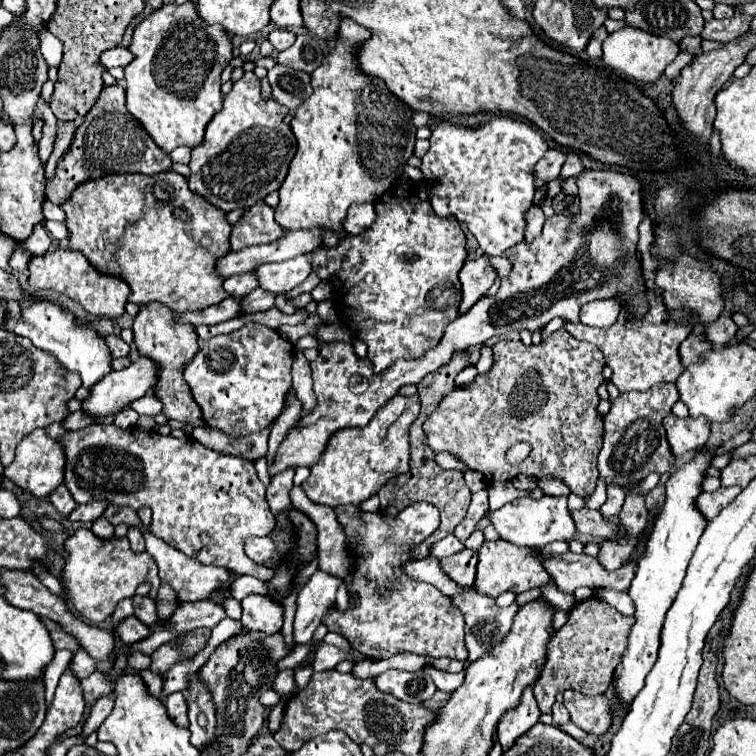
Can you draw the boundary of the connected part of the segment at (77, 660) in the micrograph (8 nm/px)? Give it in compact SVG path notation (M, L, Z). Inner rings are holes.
M77 651L77 653L73 653L73 659L71 659L71 663L69 663L69 669L71 669L77 677L85 679L87 675L91 675L91 673L95 671L95 661L93 661L85 651Z

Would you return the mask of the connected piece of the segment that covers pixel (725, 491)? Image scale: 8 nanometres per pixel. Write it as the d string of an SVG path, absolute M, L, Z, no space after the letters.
M719 487L715 493L707 493L703 491L697 497L697 507L699 511L705 515L707 521L711 521L715 515L719 515L719 511L723 507L727 507L737 495L741 493L741 487Z

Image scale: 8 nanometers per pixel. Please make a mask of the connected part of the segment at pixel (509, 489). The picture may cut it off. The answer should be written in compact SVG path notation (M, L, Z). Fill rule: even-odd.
M497 481L489 485L489 509L497 509L517 497L527 497L529 491L517 491L509 481Z

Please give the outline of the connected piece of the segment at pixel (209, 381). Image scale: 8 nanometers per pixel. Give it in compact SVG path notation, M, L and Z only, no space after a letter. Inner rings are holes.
M247 323L239 331L209 339L193 357L193 361L185 367L183 377L193 393L195 403L201 407L205 423L227 435L241 437L265 429L271 421L279 417L285 395L291 389L291 357L293 345L285 341L275 329L263 327L259 323Z

